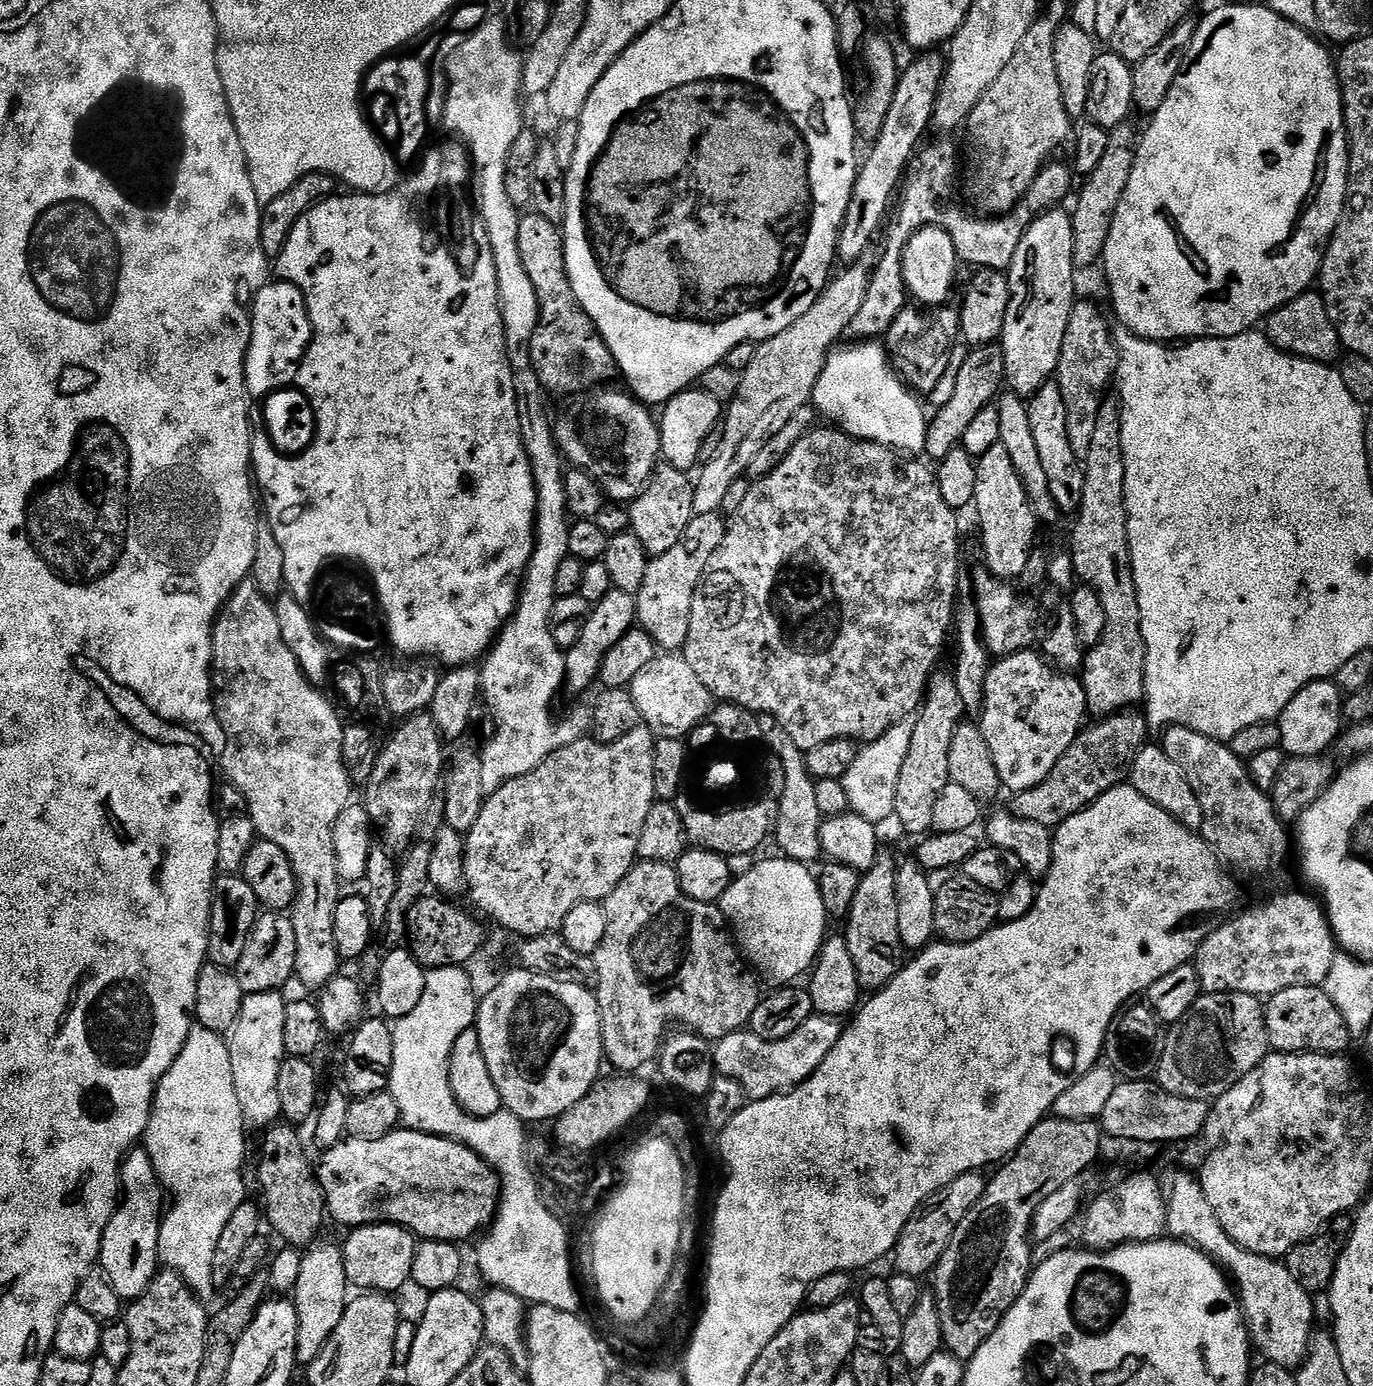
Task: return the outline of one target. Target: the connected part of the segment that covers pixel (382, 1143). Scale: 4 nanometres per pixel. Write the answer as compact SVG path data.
M397 1130L382 1138L344 1138L341 1144L334 1144L320 1162L318 1160L318 1177L325 1191L327 1215L340 1224L348 1224L349 1229L360 1228L364 1224L401 1224L424 1240L461 1242L471 1236L479 1237L496 1219L500 1204L500 1178L482 1157L457 1140L425 1132Z

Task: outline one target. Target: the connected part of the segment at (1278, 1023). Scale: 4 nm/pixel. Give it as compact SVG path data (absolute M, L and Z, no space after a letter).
M1294 986L1274 994L1264 1009L1264 1021L1268 1031L1268 1043L1278 1052L1321 1052L1327 1056L1347 1053L1353 1036L1342 1018L1338 1006L1330 1002L1323 987Z

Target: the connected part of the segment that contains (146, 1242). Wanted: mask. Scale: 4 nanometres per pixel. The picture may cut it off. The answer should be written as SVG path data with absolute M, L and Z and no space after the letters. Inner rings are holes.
M137 1146L120 1165L122 1203L117 1207L110 1226L106 1226L100 1247L99 1267L124 1302L140 1297L152 1285L160 1264L160 1225L166 1215L166 1189L161 1184L148 1156L148 1149Z

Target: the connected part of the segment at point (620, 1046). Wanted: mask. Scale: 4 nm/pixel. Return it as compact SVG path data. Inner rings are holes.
M637 863L625 874L624 881L606 897L603 905L606 914L606 934L602 938L598 950L594 953L594 963L596 965L594 991L596 1001L600 1007L600 1025L604 1035L604 1058L609 1065L612 1063L616 1067L615 1071L617 1073L636 1074L641 1071L639 1068L643 1064L648 1064L651 1060L653 1063L659 1057L661 1047L666 1040L664 1031L667 1030L668 1024L674 1023L675 1020L680 1024L689 1024L690 1027L688 1028L694 1030L695 1035L703 1037L708 1042L715 1042L726 1034L741 1031L747 1025L748 1019L754 1014L754 1010L761 1002L762 992L756 989L755 978L744 969L745 961L742 959L737 945L730 939L727 931L724 933L720 929L722 926L725 927L726 924L724 913L720 911L716 904L703 904L685 896L680 890L680 880L676 877L676 869L672 864Z

